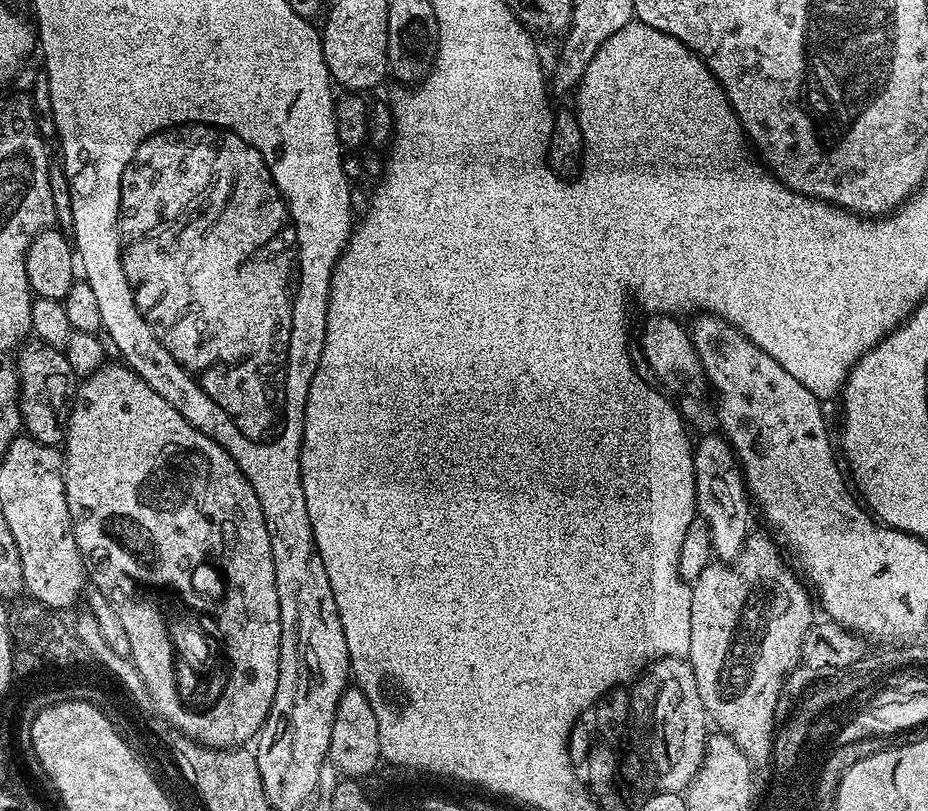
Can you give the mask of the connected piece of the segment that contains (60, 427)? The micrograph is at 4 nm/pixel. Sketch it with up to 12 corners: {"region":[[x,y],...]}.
{"region":[[63,351],[16,356],[20,419],[39,444],[63,445],[78,377]]}

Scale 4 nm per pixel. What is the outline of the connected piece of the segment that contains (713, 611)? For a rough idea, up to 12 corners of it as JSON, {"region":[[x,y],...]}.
{"region":[[767,531],[692,584],[709,721],[767,761],[814,623]]}

